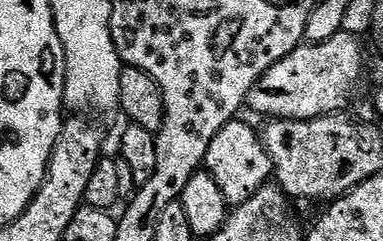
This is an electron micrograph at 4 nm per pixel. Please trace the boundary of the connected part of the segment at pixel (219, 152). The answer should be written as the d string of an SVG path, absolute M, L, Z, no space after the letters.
M234 120L223 124L215 140L211 140L211 148L207 148L204 173L211 175L215 184L219 184L219 192L223 192L223 200L227 200L230 208L247 204L259 188L270 185L274 177L271 156L265 147L265 139L249 122Z

